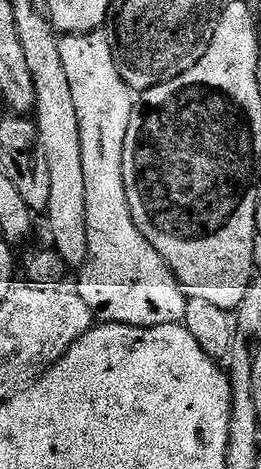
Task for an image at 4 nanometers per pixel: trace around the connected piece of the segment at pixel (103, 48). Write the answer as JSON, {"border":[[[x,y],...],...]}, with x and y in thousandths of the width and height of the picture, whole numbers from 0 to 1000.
{"border":[[[398,64],[333,66],[322,70],[249,70],[222,81],[226,122],[241,122],[241,149],[257,156],[257,181],[272,186],[272,215],[287,220],[287,241],[303,254],[303,301],[310,303],[310,326],[318,330],[318,397],[333,403],[333,557],[303,574],[310,586],[287,595],[287,610],[299,625],[333,642],[333,659],[349,659],[360,682],[395,689],[467,689],[506,697],[605,697],[609,693],[655,693],[659,689],[693,689],[709,676],[713,623],[693,603],[663,588],[663,578],[609,548],[594,522],[533,497],[517,471],[502,463],[502,446],[487,437],[487,403],[471,394],[471,301],[487,292],[487,267],[494,252],[510,247],[517,235],[517,203],[494,183],[464,171],[464,158],[448,147],[448,134],[433,128],[433,94]]]}

